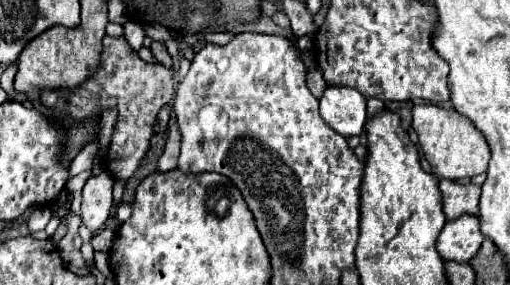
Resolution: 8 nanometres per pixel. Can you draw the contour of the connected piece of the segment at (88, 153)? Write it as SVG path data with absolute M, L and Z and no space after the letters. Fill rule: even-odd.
M89 142L89 144L75 156L75 160L71 162L71 166L69 166L69 178L77 176L79 172L89 172L89 170L93 168L93 158L95 158L97 150L99 150L97 142Z

